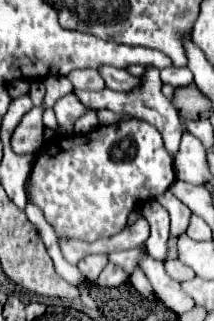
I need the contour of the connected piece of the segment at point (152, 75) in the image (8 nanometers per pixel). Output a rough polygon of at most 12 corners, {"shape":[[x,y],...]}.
{"shape":[[148,67],[136,95],[74,89],[88,109],[146,121],[176,157],[182,125],[160,91],[160,71]]}

